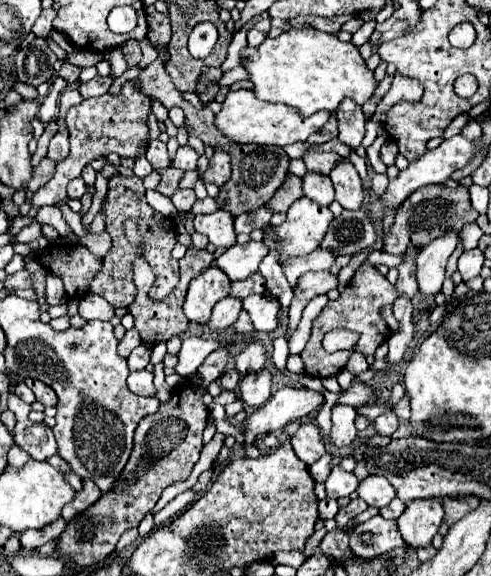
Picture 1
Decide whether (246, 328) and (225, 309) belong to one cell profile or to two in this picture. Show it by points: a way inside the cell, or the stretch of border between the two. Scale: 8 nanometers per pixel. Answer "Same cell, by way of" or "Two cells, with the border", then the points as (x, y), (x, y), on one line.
Two cells, with the border (232, 326), (236, 323), (236, 320), (238, 319), (238, 316), (240, 315), (240, 312), (243, 309)

